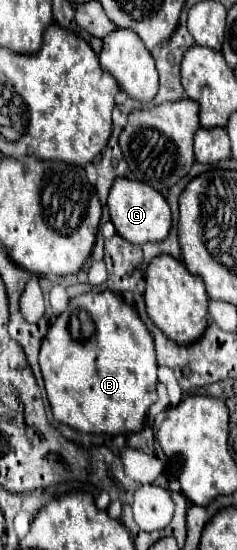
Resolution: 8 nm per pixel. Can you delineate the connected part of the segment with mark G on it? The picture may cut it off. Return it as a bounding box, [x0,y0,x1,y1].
[109,178,171,244]

